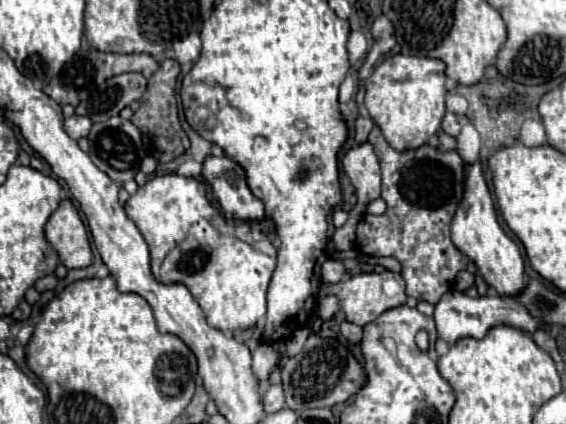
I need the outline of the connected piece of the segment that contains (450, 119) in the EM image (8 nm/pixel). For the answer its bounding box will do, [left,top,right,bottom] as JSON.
[441,112,467,136]

